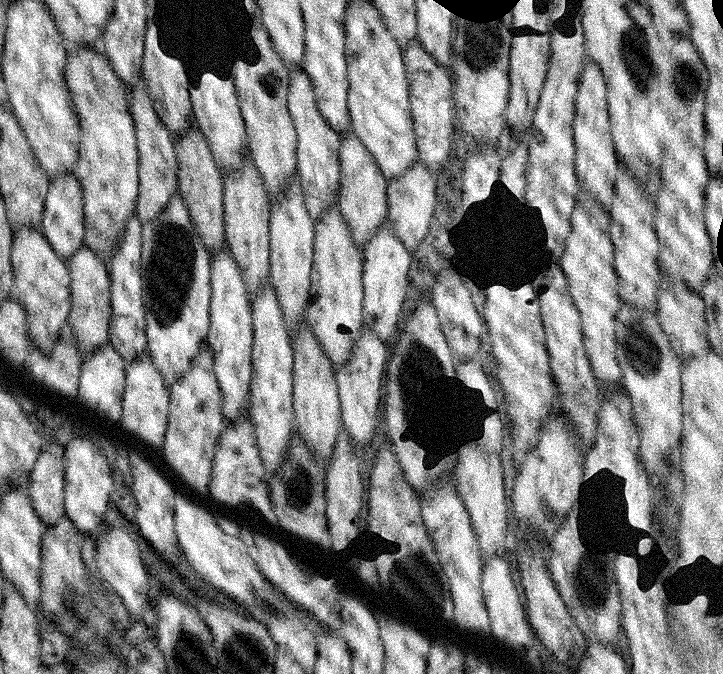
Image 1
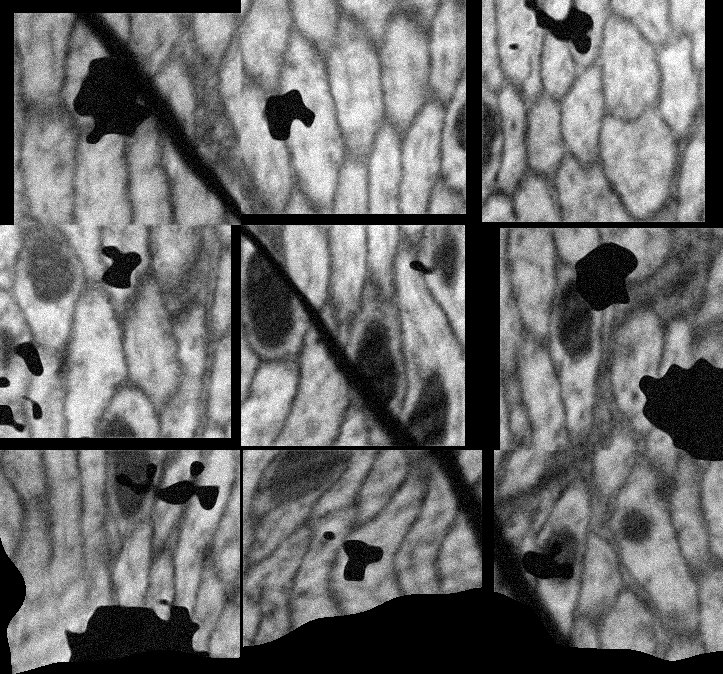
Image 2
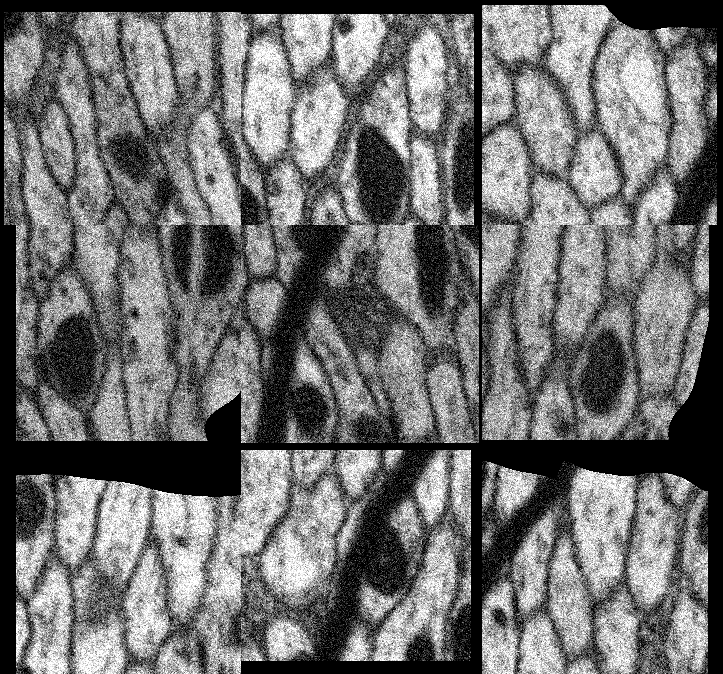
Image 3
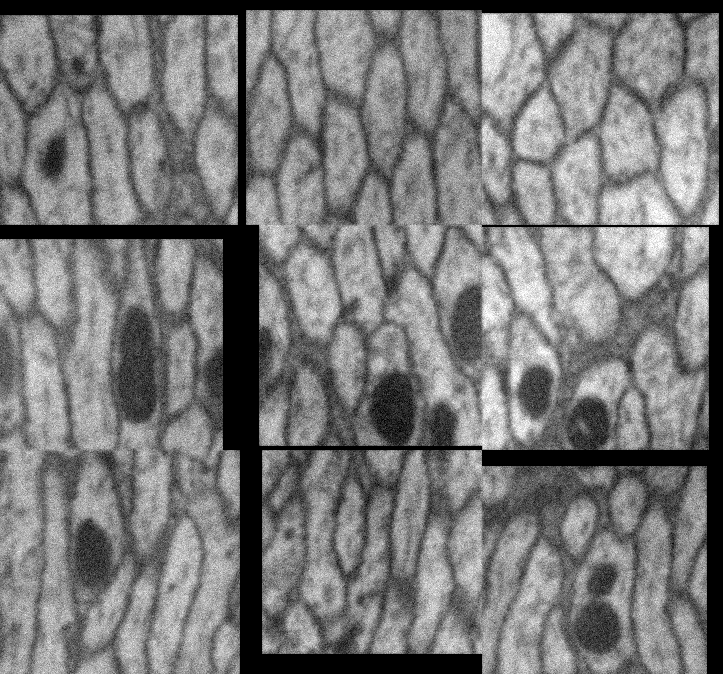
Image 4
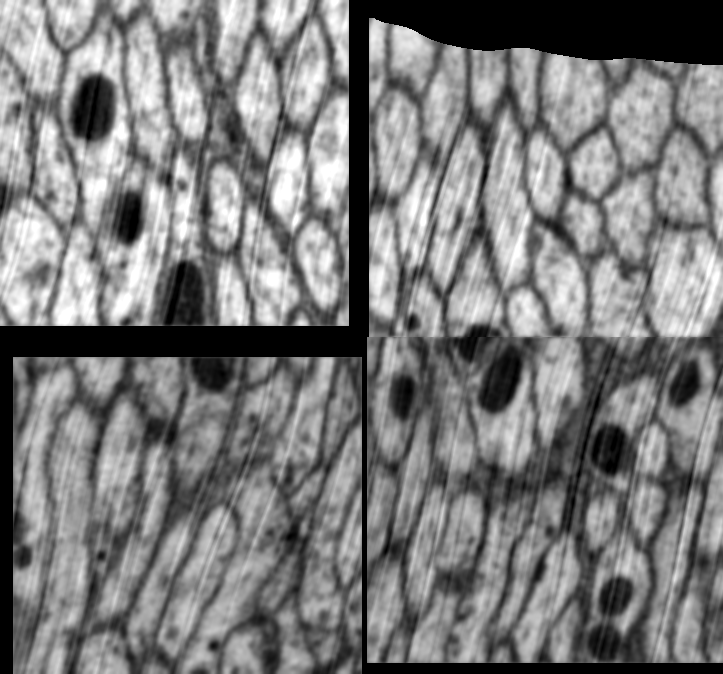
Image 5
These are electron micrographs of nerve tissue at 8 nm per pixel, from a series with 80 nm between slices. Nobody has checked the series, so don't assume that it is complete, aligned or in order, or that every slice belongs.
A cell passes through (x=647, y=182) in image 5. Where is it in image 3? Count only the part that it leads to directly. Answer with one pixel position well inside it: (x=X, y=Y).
(x=557, y=220)

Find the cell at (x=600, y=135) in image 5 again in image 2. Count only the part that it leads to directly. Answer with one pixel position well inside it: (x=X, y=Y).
(x=559, y=71)

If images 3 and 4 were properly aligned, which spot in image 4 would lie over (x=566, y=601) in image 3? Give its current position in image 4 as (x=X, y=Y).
(x=273, y=142)

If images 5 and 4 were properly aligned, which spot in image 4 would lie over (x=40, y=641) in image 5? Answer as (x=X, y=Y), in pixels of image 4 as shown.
(x=37, y=650)

